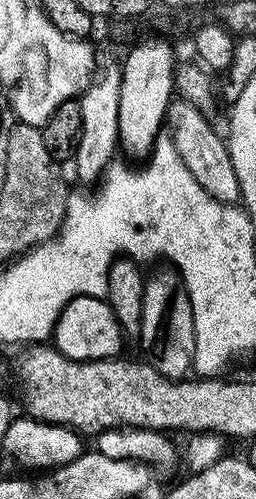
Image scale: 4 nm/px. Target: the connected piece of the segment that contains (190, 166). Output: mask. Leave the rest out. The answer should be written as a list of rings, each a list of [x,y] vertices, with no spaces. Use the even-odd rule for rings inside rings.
[[[193,105],[183,107],[184,109],[169,108],[166,118],[166,133],[172,136],[171,148],[186,163],[186,171],[198,179],[202,191],[223,205],[236,205],[240,201],[240,184],[238,175],[234,175],[234,163],[230,159],[225,138],[216,134],[216,129],[207,121],[203,110]]]

